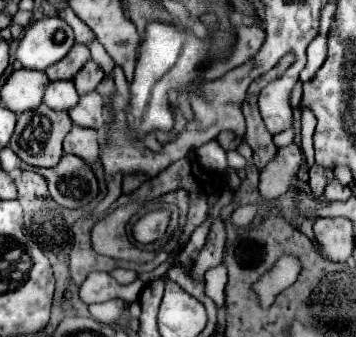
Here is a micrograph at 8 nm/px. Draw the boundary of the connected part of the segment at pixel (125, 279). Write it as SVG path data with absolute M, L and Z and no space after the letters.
M114 269L110 275L112 275L120 285L130 285L130 283L136 279L136 273L130 271L130 269Z

